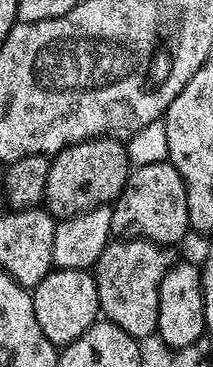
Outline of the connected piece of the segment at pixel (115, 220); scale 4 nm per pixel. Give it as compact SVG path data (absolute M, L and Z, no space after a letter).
M169 159L164 162L152 162L152 166L131 167L128 182L112 205L111 237L123 240L151 240L157 244L178 246L178 243L185 238L186 232L190 231L188 194L184 186L184 178L180 178L180 170L176 170L176 166L172 166Z

